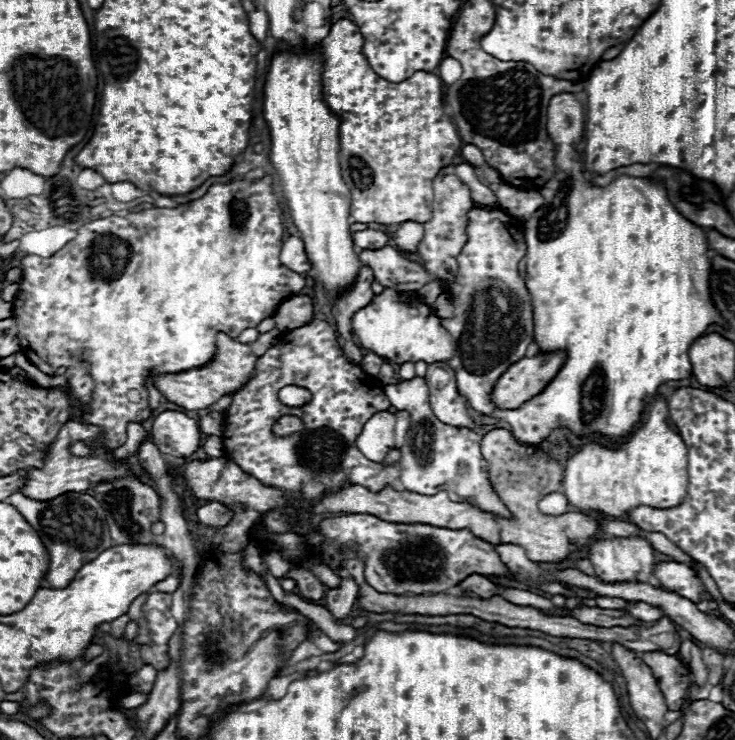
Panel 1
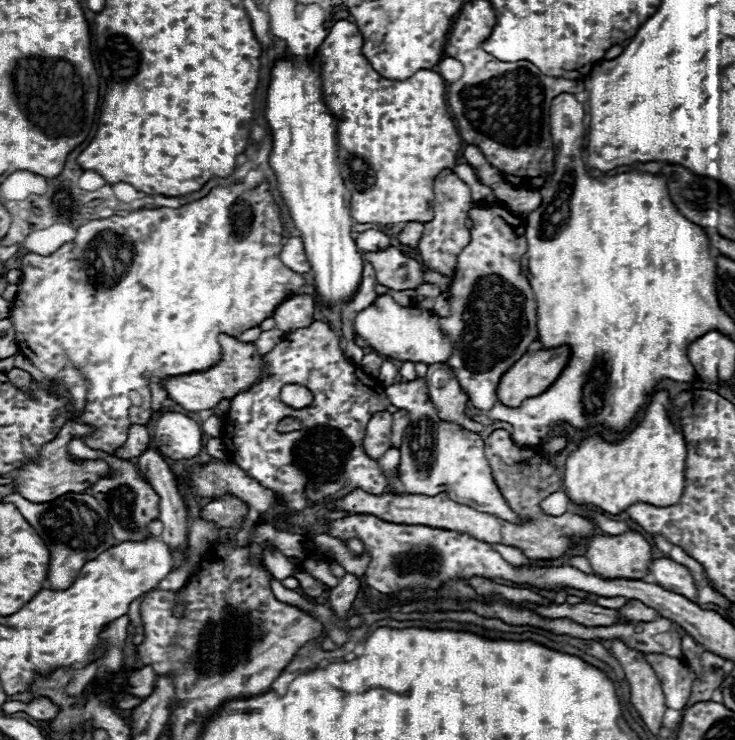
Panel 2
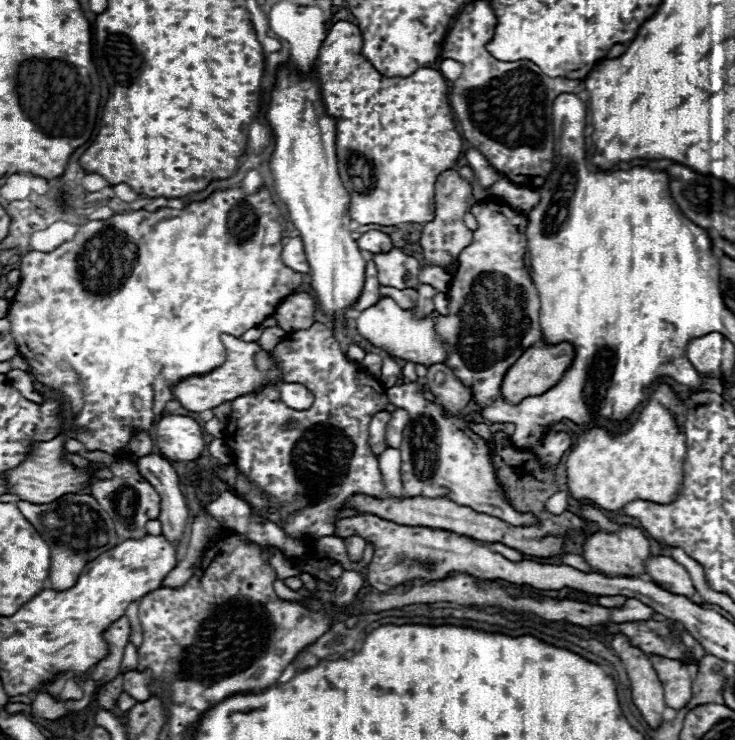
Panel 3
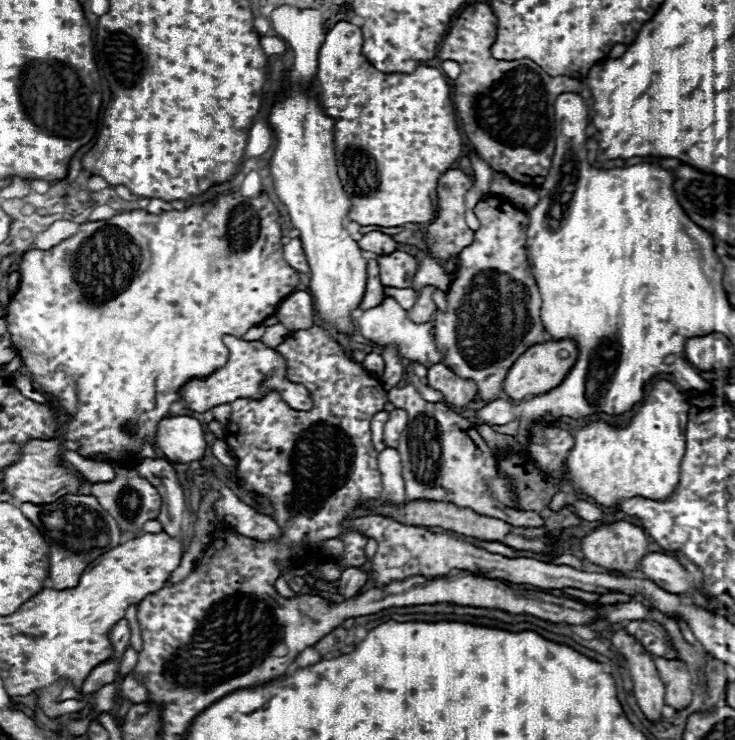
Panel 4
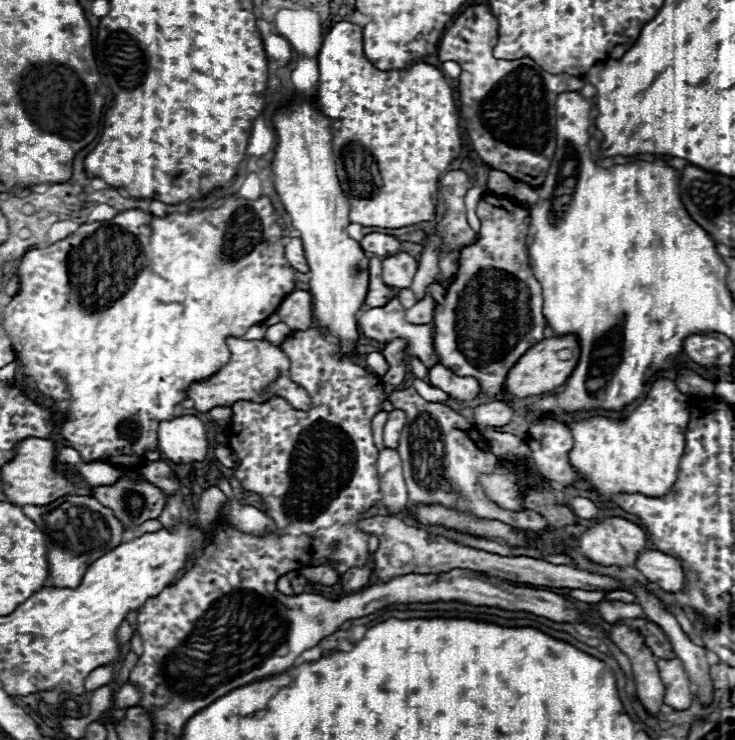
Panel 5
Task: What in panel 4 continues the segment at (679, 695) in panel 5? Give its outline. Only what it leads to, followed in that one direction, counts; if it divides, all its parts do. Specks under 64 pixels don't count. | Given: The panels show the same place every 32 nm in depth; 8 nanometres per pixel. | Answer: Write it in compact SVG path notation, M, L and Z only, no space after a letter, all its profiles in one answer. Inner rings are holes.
M654 656L654 666L658 670L660 680L666 686L666 704L672 706L674 710L682 710L690 704L692 700L692 676L682 660L666 660Z

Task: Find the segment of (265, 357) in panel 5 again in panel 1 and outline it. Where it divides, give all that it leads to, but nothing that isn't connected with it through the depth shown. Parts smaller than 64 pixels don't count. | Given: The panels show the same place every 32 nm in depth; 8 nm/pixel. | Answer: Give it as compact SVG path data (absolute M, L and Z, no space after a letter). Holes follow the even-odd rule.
M220 332L216 336L216 354L214 358L202 366L202 368L192 368L176 374L158 374L154 376L154 386L162 392L162 396L178 406L184 406L186 410L202 410L218 402L224 394L236 392L252 374L254 362L258 356L252 354L252 348L248 344L240 344Z

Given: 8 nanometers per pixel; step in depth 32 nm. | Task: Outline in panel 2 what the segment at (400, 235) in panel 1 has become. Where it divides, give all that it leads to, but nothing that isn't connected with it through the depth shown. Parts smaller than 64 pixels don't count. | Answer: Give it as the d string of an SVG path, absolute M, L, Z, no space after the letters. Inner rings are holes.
M408 222L408 224L404 226L404 230L398 234L398 242L400 242L402 246L416 248L418 242L420 242L420 238L422 238L422 230L424 230L424 226L422 226L420 222Z

